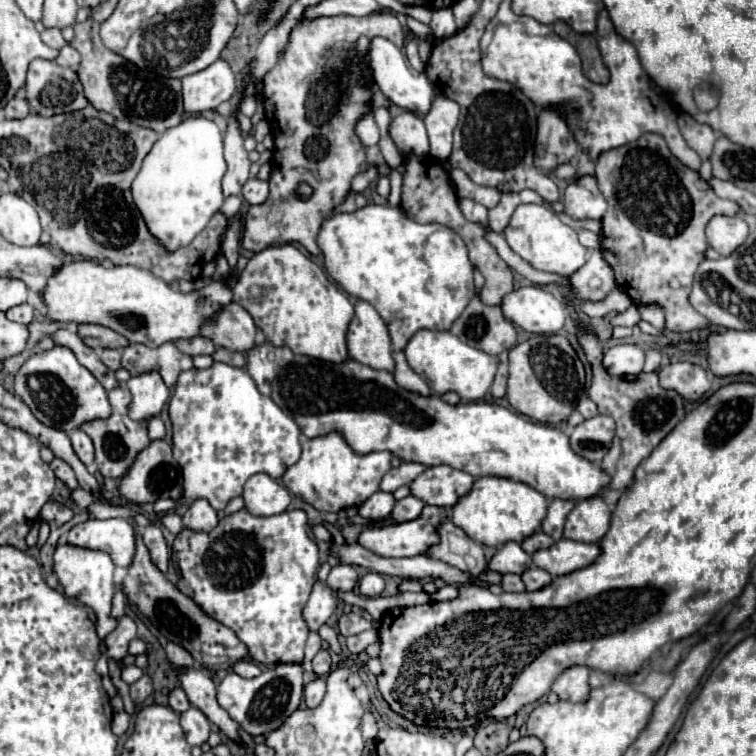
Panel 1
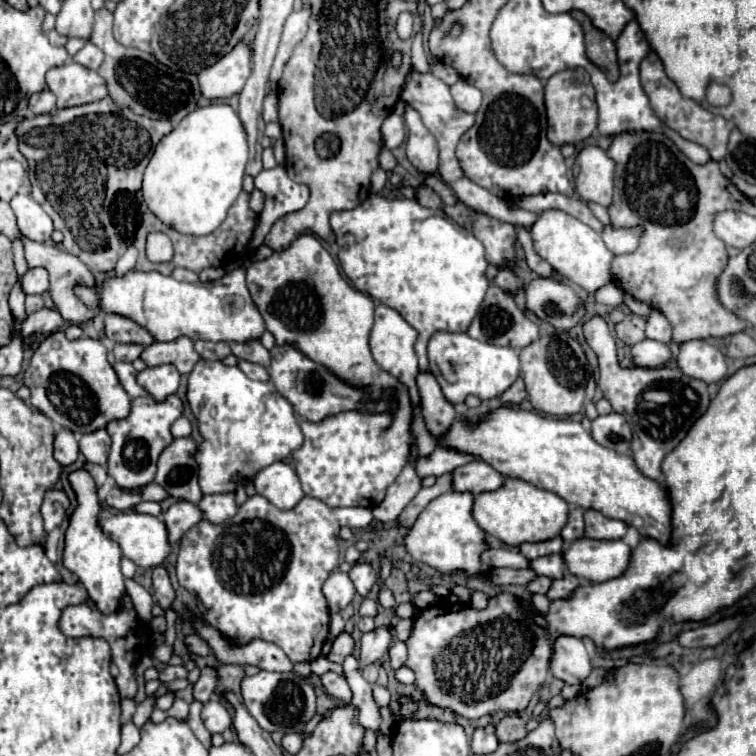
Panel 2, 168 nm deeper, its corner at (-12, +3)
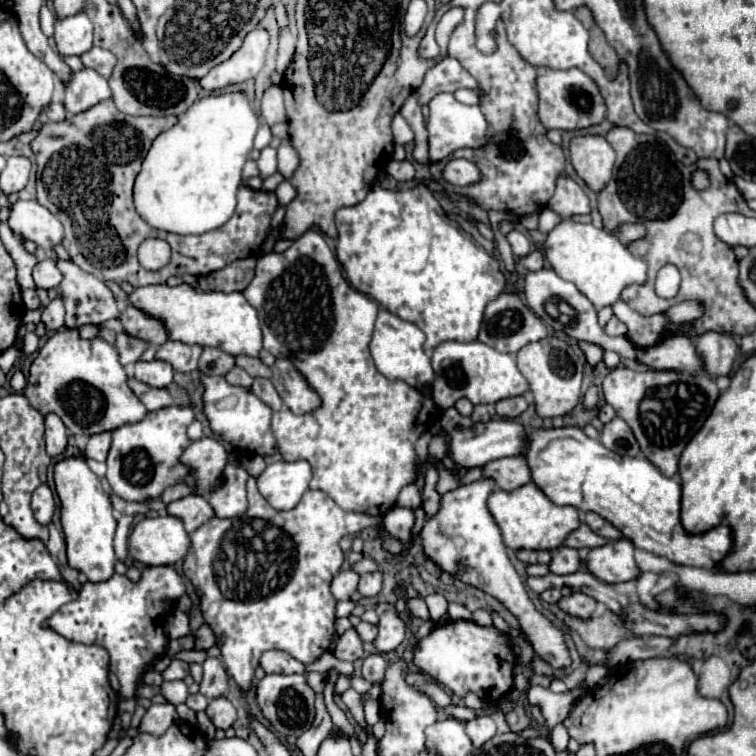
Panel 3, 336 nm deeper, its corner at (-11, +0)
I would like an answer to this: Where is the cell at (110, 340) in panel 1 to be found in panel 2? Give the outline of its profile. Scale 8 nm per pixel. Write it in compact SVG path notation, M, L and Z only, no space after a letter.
M106 313L104 321L106 321L106 329L104 329L106 337L114 339L116 343L138 343L144 347L154 343L154 337L142 325L136 325L136 321L124 315Z

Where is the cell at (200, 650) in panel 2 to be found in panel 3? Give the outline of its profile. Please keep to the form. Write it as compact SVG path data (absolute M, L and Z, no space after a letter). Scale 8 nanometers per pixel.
M203 624L195 632L195 650L209 650L213 644L215 644L213 632L211 632L211 628L207 628L207 624Z

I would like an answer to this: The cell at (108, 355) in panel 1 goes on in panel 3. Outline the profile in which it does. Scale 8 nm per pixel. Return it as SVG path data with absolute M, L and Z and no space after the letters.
M119 332L117 340L115 340L115 348L119 352L119 362L123 366L127 366L127 364L133 364L139 360L139 356L147 350L147 342L127 336L125 332Z

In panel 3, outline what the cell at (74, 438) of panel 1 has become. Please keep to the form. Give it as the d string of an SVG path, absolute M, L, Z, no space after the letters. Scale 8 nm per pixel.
M111 432L95 434L95 436L91 436L89 442L87 442L85 456L91 458L91 460L97 460L97 462L105 462L107 452L109 452L109 446L111 446Z

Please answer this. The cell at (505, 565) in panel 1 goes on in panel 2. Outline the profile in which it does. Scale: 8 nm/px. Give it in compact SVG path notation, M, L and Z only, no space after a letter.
M562 553L534 559L534 561L530 561L530 567L532 567L538 575L546 575L546 577L550 577L550 579L560 579L560 577L566 575L566 565L564 565Z

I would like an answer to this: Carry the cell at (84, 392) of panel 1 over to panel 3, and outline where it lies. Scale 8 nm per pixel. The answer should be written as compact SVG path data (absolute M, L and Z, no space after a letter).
M71 328L53 332L41 346L23 394L35 410L57 414L73 436L115 430L123 424L139 422L147 414L147 408L127 386L127 374L119 364L117 350L103 338L81 340L77 330Z

